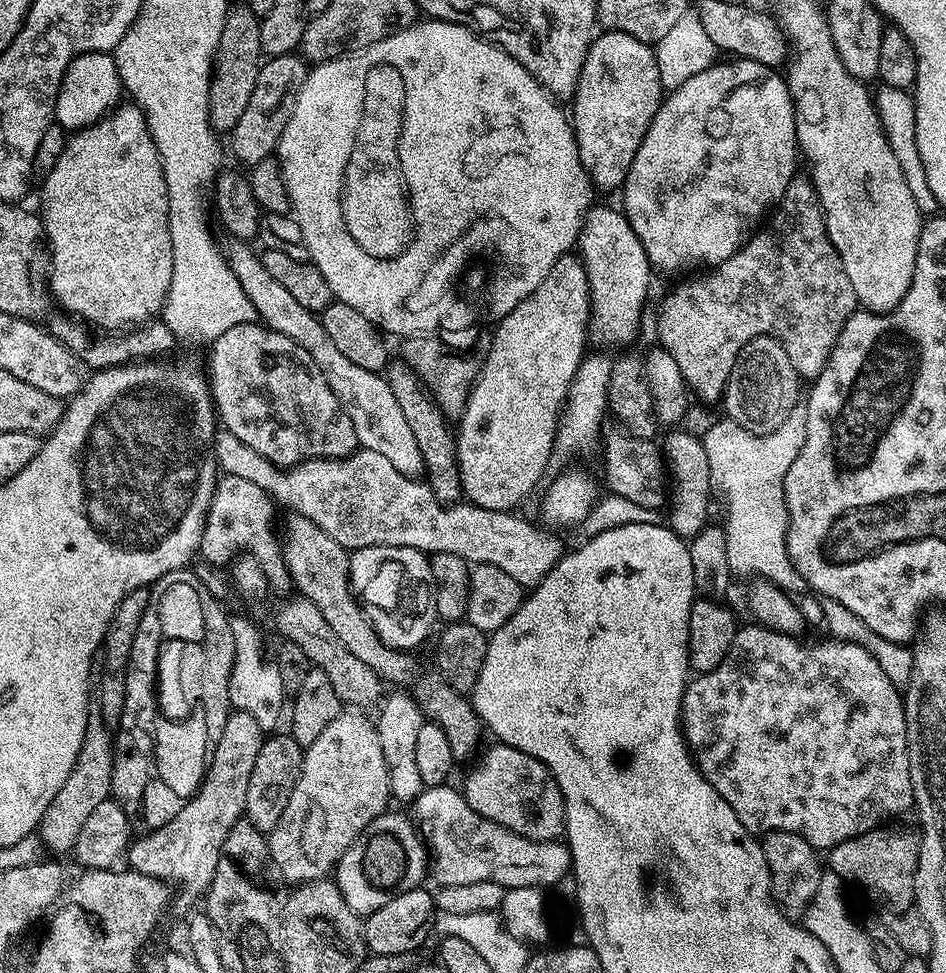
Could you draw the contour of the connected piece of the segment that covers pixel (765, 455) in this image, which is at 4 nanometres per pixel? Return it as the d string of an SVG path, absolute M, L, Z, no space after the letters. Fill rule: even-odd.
M798 406L770 434L754 434L727 418L714 421L702 432L712 491L719 503L720 500L724 503L722 527L726 534L726 554L730 554L730 570L737 577L768 580L789 594L803 593L806 588L802 574L790 562L786 546L788 511L784 483L794 458L798 458L798 450L802 450L802 442L806 442L807 417L807 407Z

